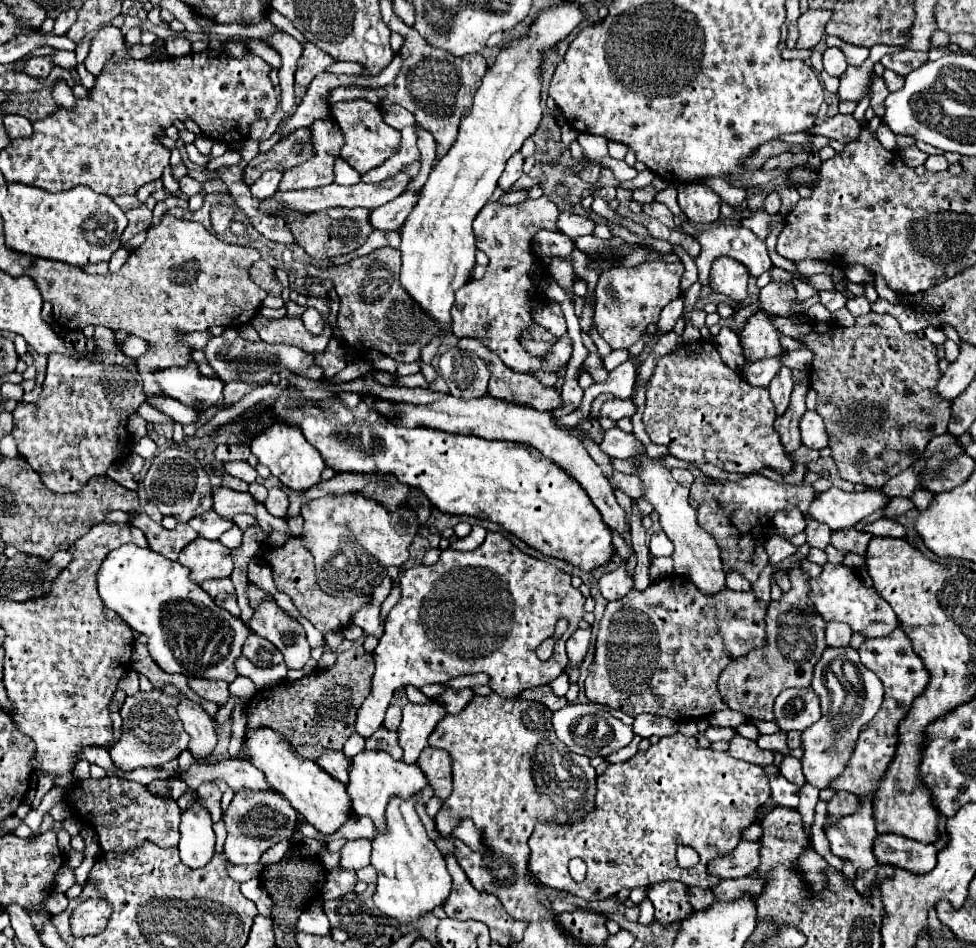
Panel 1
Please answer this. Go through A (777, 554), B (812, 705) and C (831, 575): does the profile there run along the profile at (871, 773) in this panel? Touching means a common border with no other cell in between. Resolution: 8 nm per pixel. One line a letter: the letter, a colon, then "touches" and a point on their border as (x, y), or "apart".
A: apart
B: apart
C: touches (883, 636)

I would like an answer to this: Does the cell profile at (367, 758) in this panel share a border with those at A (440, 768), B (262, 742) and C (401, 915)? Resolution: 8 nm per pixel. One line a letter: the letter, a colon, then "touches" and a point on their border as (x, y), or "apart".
A: touches (422, 772)
B: touches (350, 799)
C: touches (387, 806)

